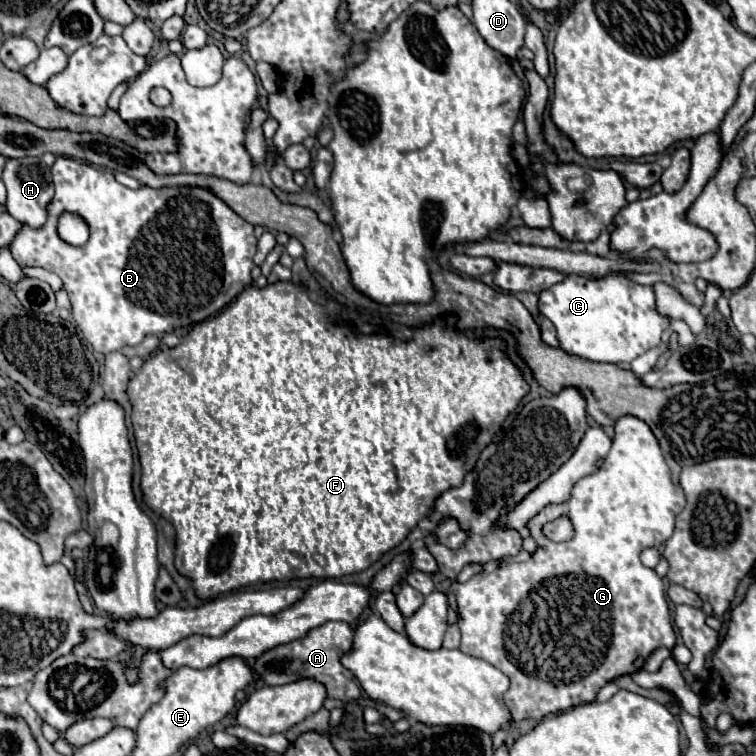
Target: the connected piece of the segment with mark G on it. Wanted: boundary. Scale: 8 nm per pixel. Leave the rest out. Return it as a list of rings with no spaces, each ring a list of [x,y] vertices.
[[[624,415],[616,421],[614,425],[614,437],[612,437],[612,449],[608,453],[608,457],[604,459],[604,465],[580,479],[576,483],[576,489],[572,489],[572,501],[566,501],[564,505],[548,505],[548,509],[542,509],[536,519],[558,519],[558,517],[568,517],[572,521],[574,527],[574,537],[570,541],[564,543],[554,543],[550,541],[538,527],[536,523],[532,523],[532,533],[536,537],[536,543],[540,545],[538,551],[534,553],[534,557],[526,563],[508,563],[508,561],[488,561],[482,565],[482,571],[476,573],[472,579],[468,579],[466,583],[454,583],[452,585],[452,593],[456,595],[456,603],[458,603],[458,627],[462,631],[462,643],[460,645],[476,645],[476,657],[482,661],[492,663],[496,669],[500,669],[504,675],[510,677],[510,689],[504,695],[506,705],[512,711],[514,721],[522,721],[522,719],[544,719],[548,715],[560,713],[564,709],[582,705],[582,703],[590,703],[594,701],[598,689],[602,689],[606,683],[622,677],[622,675],[630,675],[634,671],[640,671],[646,657],[660,649],[660,647],[668,647],[672,649],[676,643],[676,635],[672,629],[672,621],[670,621],[670,609],[666,603],[666,595],[664,595],[664,583],[662,579],[656,575],[656,571],[648,569],[642,565],[640,561],[640,553],[648,547],[660,547],[674,529],[674,519],[680,513],[680,509],[684,509],[684,491],[680,489],[680,485],[674,485],[670,479],[670,469],[664,461],[662,449],[658,445],[658,439],[654,437],[652,429],[638,417],[634,415]]]

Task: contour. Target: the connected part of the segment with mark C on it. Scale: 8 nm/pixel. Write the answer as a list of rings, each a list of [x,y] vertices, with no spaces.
[[[568,275],[562,283],[538,295],[540,313],[556,327],[560,349],[592,363],[630,363],[660,343],[662,331],[670,325],[654,307],[650,285],[638,285],[622,275],[608,275],[592,281],[582,275]]]

